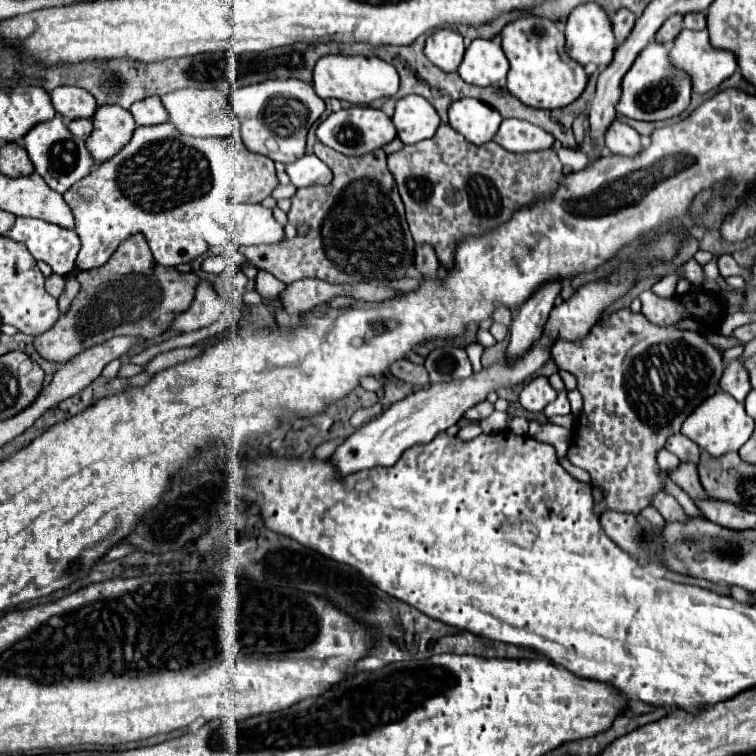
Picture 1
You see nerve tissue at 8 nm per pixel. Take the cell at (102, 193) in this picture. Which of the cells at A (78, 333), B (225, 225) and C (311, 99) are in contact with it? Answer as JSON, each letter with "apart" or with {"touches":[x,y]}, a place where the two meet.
{"A":{"touches":[122,243]},"B":{"touches":[229,199]},"C":{"touches":[255,151]}}

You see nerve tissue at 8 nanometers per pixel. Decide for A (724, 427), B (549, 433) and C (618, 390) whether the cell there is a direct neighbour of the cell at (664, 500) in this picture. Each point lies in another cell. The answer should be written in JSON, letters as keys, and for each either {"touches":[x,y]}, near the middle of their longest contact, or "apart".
{"A":"apart","B":"apart","C":{"touches":[655,495]}}

